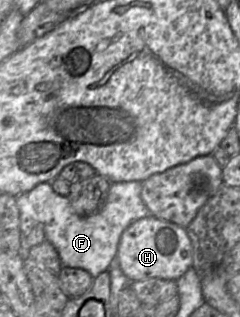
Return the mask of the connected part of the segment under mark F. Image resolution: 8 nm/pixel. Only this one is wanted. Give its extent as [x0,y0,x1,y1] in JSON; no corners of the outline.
[16,181,152,278]

